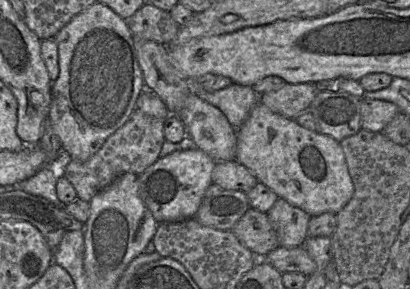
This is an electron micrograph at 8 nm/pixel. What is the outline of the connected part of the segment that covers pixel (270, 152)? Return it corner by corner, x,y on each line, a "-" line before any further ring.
258,102
246,121
236,131
236,138
236,161
251,171
258,182
273,190
280,199
302,209
311,217
327,212
337,214
351,200
354,185
349,175
345,155
340,143
332,137
308,130
294,119
274,113

